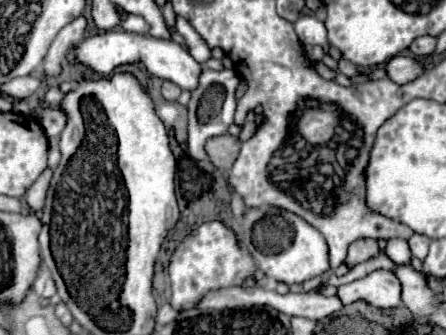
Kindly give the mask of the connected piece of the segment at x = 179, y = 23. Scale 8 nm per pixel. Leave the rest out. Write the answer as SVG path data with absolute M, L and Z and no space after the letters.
M176 18L176 32L184 38L188 52L200 62L204 64L210 58L210 48L208 44L202 40L202 36L184 20L184 18Z

